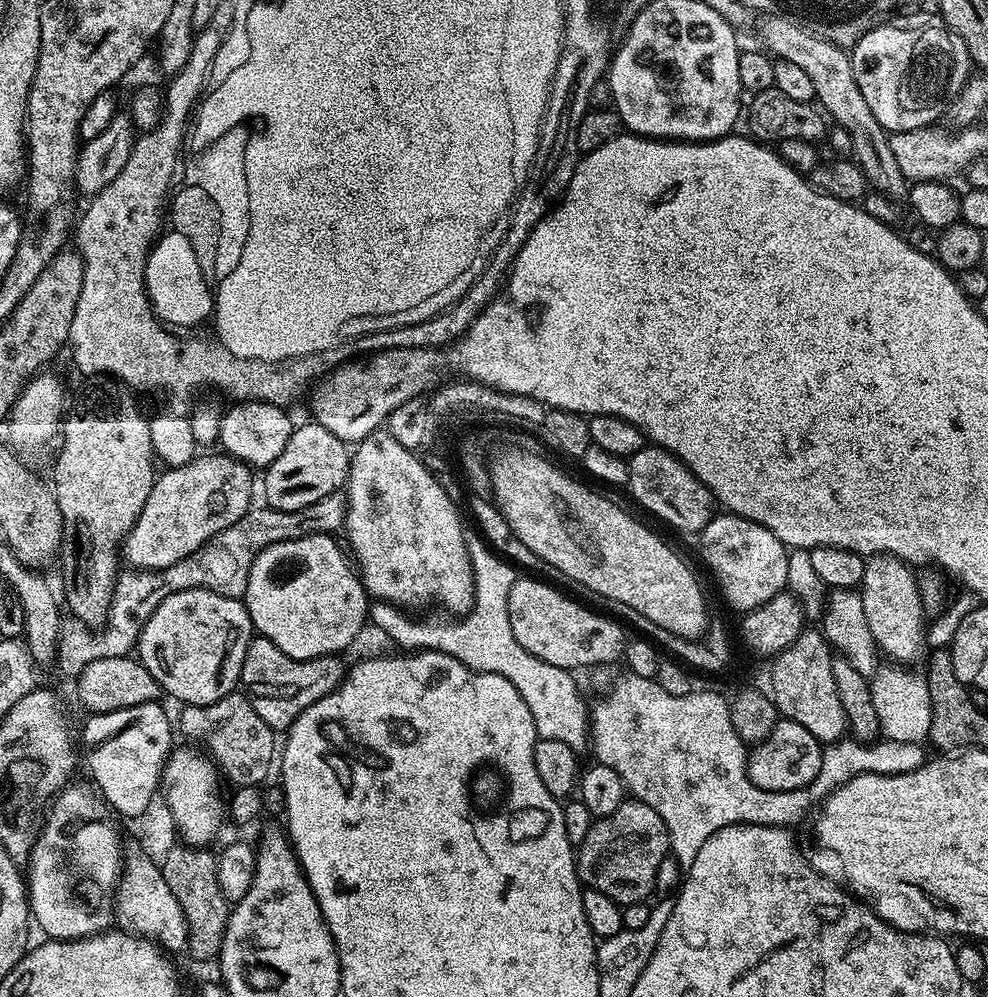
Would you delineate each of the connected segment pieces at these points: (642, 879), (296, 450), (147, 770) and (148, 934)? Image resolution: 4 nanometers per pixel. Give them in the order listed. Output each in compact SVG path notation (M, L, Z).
M628 798L622 806L618 806L618 810L614 810L614 814L593 819L586 838L578 845L575 853L576 871L581 885L602 890L602 894L614 898L616 904L639 904L647 901L648 895L653 895L658 866L662 866L664 857L669 852L668 831L662 818L658 818L658 814L654 814L654 810L650 810L650 806L646 806L641 800Z
M315 422L293 427L282 454L262 472L267 507L293 512L326 498L326 494L341 491L348 482L349 463L349 445L339 440L333 429Z
M153 702L130 706L126 710L97 712L87 717L89 720L84 724L84 736L82 732L82 748L88 751L91 783L113 813L121 812L129 818L140 816L149 805L150 798L161 787L165 764L174 752L174 724L168 721L162 705Z
M143 854L127 857L126 871L118 888L118 920L131 935L159 946L165 953L184 952L188 947L188 923L178 898L166 886L162 868Z

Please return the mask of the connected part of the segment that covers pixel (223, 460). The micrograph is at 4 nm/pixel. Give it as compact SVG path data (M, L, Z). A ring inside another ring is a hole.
M227 454L197 455L189 464L157 475L142 514L124 537L122 560L136 570L155 570L182 562L214 534L234 526L253 507L253 469Z

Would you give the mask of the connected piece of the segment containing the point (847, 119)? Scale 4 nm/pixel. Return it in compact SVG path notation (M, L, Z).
M769 14L762 15L756 32L760 35L761 42L765 44L761 45L777 61L794 62L794 66L800 67L810 77L810 82L814 82L819 107L827 113L830 120L832 115L833 125L836 128L846 130L847 147L852 147L851 159L855 160L856 165L866 174L869 185L875 191L887 196L907 197L910 181L898 167L898 162L894 159L894 150L890 150L890 133L880 125L878 118L874 118L866 98L862 98L862 90L858 90L851 55L839 45L828 47L812 39L811 36L805 36L804 32L788 24L788 21L774 20Z

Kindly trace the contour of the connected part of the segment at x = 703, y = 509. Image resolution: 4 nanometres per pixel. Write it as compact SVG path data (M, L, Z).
M645 446L645 448L633 454L633 456L627 457L627 462L628 482L626 488L627 491L632 491L630 496L633 501L636 499L646 511L653 512L658 519L665 520L670 527L681 528L684 532L699 534L708 525L708 521L714 515L713 509L711 510L713 501L710 499L708 487L682 461L676 459L669 452L665 452L662 448Z

